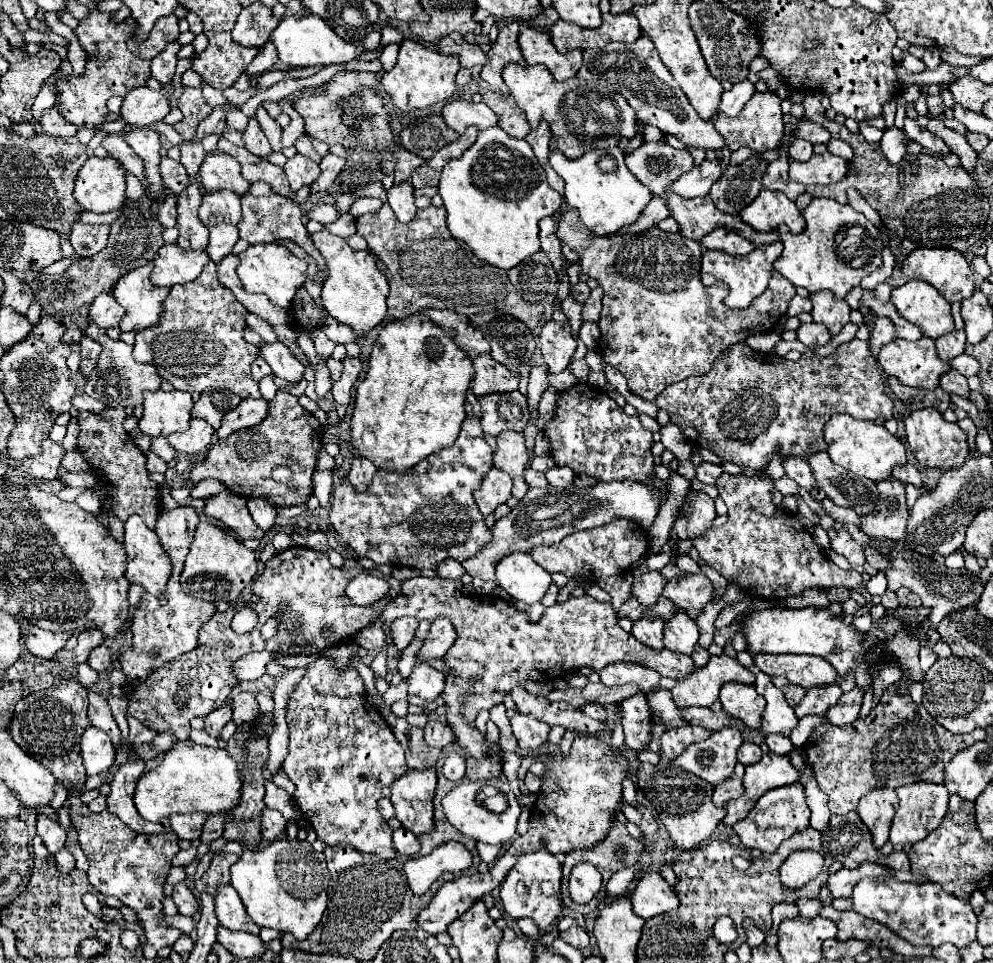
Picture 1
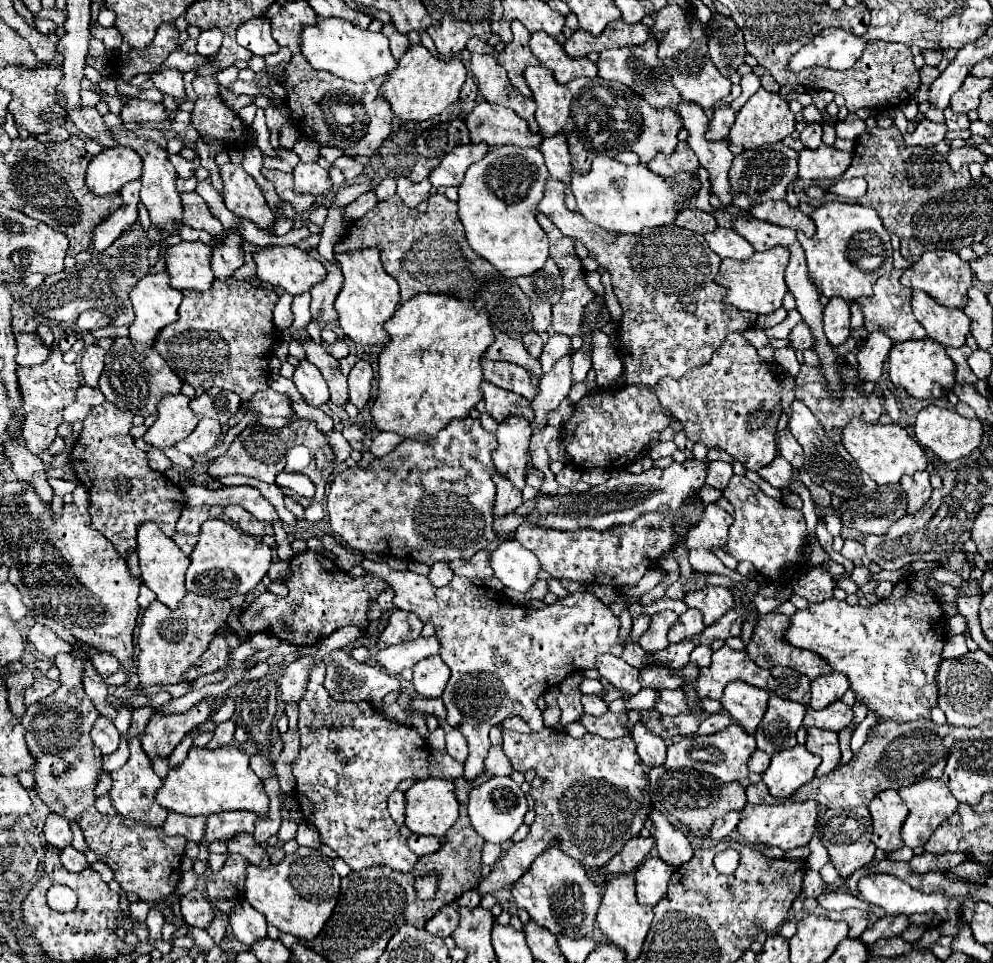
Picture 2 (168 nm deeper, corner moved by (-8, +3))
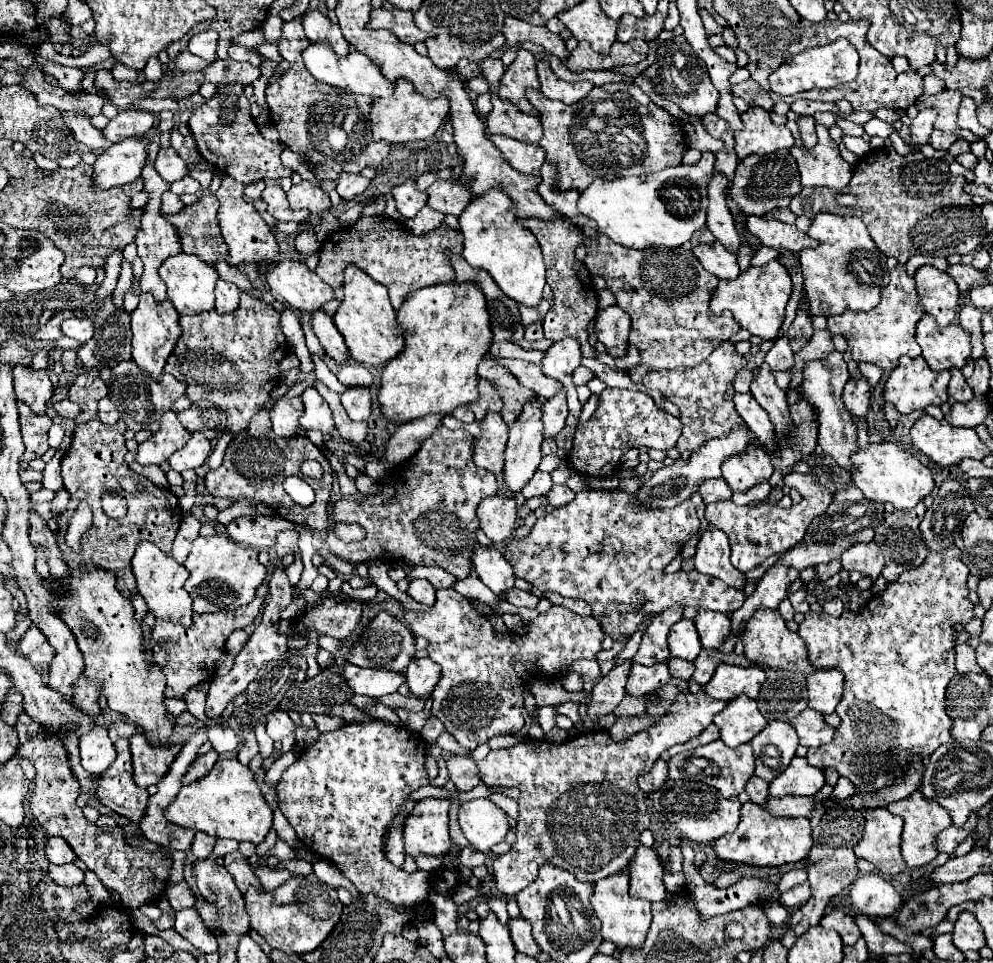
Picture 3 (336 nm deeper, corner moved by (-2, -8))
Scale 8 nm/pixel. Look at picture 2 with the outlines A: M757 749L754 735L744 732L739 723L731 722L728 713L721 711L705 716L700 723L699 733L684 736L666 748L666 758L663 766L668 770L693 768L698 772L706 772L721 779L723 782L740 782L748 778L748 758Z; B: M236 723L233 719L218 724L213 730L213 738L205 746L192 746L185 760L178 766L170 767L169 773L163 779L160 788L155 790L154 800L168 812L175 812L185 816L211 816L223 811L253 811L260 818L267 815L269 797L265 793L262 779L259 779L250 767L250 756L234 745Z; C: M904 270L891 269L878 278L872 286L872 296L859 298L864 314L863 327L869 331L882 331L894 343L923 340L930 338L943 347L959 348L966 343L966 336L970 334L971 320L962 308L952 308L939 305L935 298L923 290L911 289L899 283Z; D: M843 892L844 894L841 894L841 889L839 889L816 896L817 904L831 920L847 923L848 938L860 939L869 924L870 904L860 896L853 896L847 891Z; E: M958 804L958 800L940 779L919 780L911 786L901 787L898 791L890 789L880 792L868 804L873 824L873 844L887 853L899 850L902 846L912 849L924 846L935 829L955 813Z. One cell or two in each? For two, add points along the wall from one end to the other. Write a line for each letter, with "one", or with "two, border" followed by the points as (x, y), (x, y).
A: two, border (731, 722), (715, 733), (698, 733)
B: two, border (233, 745), (219, 746), (206, 747)
C: two, border (912, 289), (911, 311), (916, 321), (924, 329), (926, 336)
D: two, border (825, 913), (853, 907), (864, 910), (867, 913)
E: two, border (898, 791), (898, 795), (904, 801), (908, 810), (900, 827), (900, 838), (904, 845)

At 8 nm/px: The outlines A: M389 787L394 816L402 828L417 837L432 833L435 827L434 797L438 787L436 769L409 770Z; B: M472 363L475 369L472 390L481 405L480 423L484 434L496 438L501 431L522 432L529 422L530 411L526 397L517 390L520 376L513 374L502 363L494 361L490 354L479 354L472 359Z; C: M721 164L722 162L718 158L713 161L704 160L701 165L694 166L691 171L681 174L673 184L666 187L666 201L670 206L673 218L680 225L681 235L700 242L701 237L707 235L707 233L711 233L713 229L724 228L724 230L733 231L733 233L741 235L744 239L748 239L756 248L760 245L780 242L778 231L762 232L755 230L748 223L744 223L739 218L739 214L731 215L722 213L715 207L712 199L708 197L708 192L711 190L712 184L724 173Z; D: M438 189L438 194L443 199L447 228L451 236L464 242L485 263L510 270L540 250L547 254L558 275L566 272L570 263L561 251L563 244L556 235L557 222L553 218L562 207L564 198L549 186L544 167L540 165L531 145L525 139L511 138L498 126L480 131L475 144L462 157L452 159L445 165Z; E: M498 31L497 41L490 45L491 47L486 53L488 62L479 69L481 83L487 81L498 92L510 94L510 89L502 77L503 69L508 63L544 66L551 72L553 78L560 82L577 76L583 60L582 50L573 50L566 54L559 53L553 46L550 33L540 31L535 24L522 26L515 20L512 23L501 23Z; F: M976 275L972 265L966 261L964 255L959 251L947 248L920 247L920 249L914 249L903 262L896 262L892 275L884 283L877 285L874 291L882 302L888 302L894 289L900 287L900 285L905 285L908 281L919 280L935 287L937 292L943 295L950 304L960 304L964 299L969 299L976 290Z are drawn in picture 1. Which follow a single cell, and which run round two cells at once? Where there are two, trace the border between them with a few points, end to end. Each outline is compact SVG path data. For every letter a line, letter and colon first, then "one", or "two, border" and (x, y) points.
A: one
B: two, border (516, 390), (488, 392), (477, 396)
C: two, border (666, 195), (674, 193), (683, 199), (707, 196)
D: two, border (552, 216), (544, 216), (538, 222), (537, 234), (540, 249)
E: two, border (522, 26), (517, 35), (517, 44), (525, 64)
F: one

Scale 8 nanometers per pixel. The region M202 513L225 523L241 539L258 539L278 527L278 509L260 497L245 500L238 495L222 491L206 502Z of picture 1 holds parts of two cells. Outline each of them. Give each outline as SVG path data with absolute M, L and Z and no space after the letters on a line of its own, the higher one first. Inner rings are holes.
M222 491L206 502L202 513L213 520L225 523L241 539L258 539L265 537L264 531L253 520L244 498Z
M260 497L248 499L246 503L253 520L264 531L264 534L275 531L274 527L278 527L276 521L278 509L274 505Z

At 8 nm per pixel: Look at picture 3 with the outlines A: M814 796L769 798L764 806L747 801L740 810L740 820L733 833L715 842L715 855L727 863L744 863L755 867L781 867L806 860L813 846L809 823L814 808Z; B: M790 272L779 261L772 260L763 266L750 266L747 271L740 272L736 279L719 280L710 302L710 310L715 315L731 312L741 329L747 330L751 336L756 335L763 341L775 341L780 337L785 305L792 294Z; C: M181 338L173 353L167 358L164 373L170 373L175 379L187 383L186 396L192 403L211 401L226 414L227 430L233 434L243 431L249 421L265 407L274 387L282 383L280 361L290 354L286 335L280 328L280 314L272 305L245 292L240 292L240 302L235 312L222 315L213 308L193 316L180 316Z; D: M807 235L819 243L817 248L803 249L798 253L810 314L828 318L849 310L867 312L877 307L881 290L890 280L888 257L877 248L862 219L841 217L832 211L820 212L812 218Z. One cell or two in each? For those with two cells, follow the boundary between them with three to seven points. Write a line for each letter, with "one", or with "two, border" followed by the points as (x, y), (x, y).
A: two, border (764, 806), (769, 813), (774, 815), (805, 816), (807, 818)
B: one
C: one
D: one

